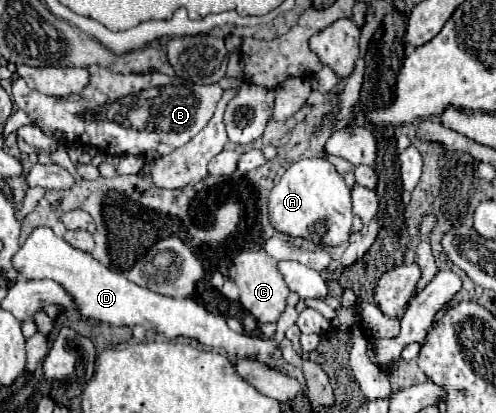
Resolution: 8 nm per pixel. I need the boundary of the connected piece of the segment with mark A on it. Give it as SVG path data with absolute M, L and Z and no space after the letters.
M307 158L291 164L269 194L271 226L291 238L305 238L319 246L341 246L351 234L351 190L327 158Z

